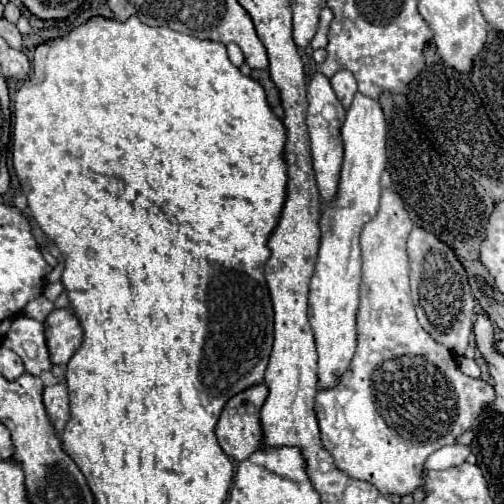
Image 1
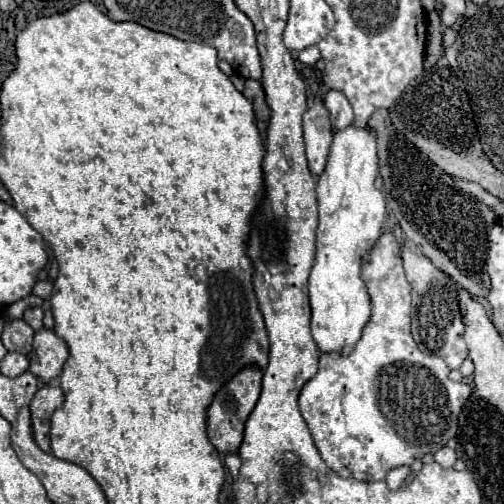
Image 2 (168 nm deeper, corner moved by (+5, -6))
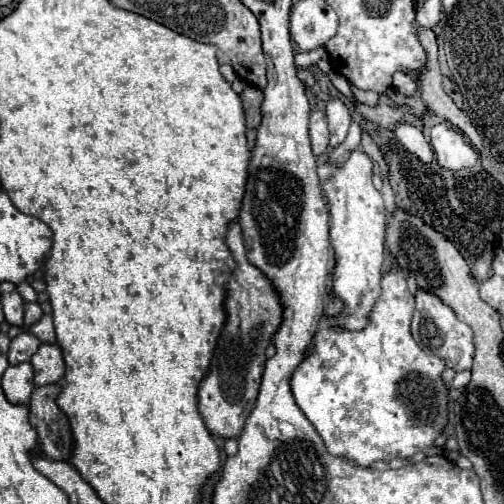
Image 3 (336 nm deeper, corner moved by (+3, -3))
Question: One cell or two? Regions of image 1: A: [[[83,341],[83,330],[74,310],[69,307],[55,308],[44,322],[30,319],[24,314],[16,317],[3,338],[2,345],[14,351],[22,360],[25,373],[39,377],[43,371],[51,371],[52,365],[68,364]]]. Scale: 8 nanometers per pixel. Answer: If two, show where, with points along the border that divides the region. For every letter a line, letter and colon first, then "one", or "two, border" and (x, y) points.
A: two, border (43, 322), (45, 340), (52, 364)

